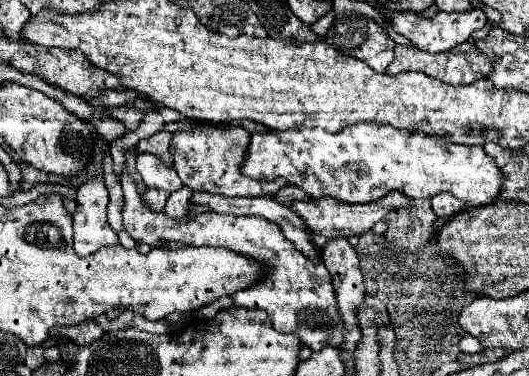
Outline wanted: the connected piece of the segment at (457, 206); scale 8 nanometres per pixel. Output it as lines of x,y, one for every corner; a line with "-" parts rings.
449,192
433,196
431,204
433,204
433,212
439,218
449,218
449,216
453,216
453,214
457,214
457,212
461,212
465,208
465,204
459,198
455,198
453,194
449,194

